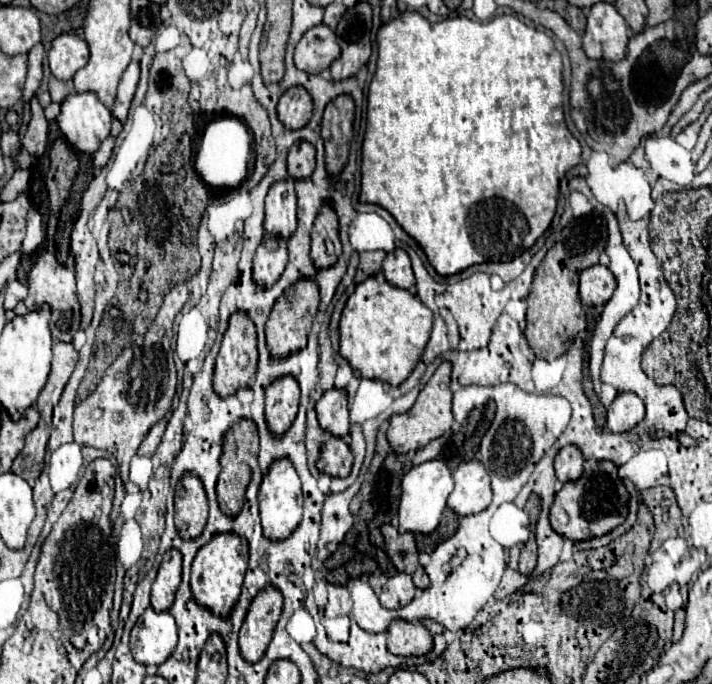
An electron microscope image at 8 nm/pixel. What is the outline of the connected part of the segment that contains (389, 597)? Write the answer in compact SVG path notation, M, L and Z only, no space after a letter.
M399 572L399 574L395 574L393 578L387 580L379 600L385 608L401 608L401 606L407 606L411 602L415 590L417 588L415 588L411 576Z

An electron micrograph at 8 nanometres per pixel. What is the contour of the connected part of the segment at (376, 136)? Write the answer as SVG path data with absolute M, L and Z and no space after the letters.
M401 12L391 22L379 28L377 32L377 70L367 94L367 128L361 150L361 202L379 204L393 214L401 228L413 236L427 254L427 260L441 276L457 274L473 264L481 262L507 262L525 252L535 244L535 240L549 228L559 194L559 180L567 170L581 162L581 146L571 136L563 118L563 64L561 54L555 50L553 40L519 18L503 14L495 16L489 22L469 20L465 16L445 18L441 22L429 22L419 12Z

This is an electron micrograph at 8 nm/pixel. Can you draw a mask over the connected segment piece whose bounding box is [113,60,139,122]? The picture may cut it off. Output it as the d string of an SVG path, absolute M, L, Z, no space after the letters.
M133 60L127 70L123 72L123 78L119 82L119 92L117 92L117 100L115 100L115 108L113 108L113 116L119 118L121 122L127 120L127 112L135 94L135 88L139 84L139 62Z

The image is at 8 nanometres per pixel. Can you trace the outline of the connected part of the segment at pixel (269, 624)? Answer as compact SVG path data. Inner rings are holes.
M273 586L259 592L251 602L247 618L239 632L239 650L247 662L259 662L273 638L273 630L281 616L283 596Z

